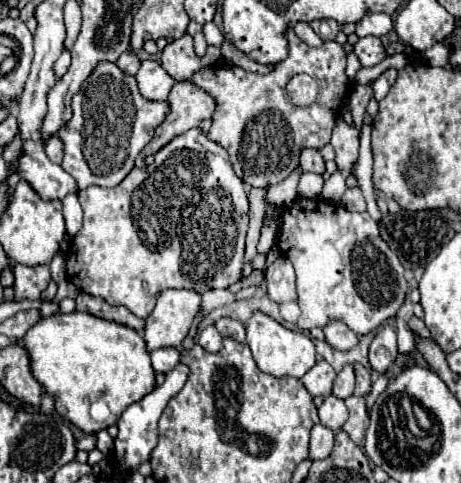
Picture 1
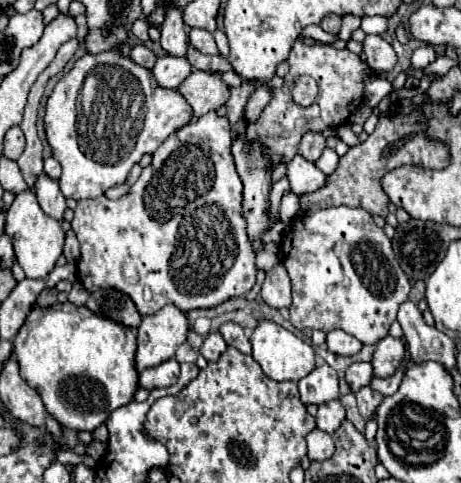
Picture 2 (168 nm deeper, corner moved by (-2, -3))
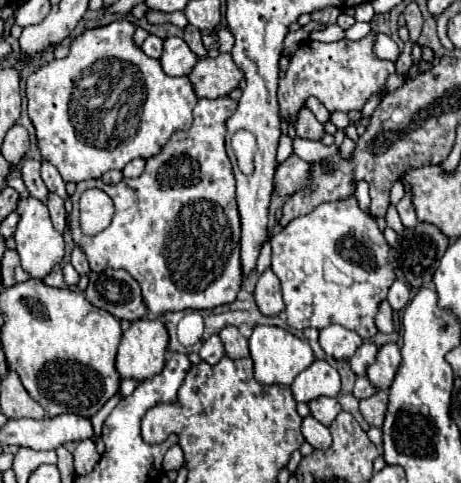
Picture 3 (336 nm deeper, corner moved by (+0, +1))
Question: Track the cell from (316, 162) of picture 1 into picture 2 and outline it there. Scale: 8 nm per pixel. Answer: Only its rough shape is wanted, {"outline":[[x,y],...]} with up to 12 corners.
{"outline":[[305,132],[299,154],[315,162],[325,148],[321,132]]}

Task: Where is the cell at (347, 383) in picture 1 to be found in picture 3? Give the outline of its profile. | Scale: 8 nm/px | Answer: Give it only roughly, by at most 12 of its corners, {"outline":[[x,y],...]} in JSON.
{"outline":[[363,342],[349,366],[357,376],[365,376],[375,362],[377,346]]}

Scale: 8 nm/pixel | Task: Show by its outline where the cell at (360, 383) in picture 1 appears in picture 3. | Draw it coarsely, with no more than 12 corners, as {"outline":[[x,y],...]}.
{"outline":[[387,390],[359,402],[363,418],[371,426],[381,428]]}

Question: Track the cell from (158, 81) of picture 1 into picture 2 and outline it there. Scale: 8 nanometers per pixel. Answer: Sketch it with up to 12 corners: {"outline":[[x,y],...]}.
{"outline":[[183,56],[157,58],[153,76],[163,88],[177,88],[191,64]]}

